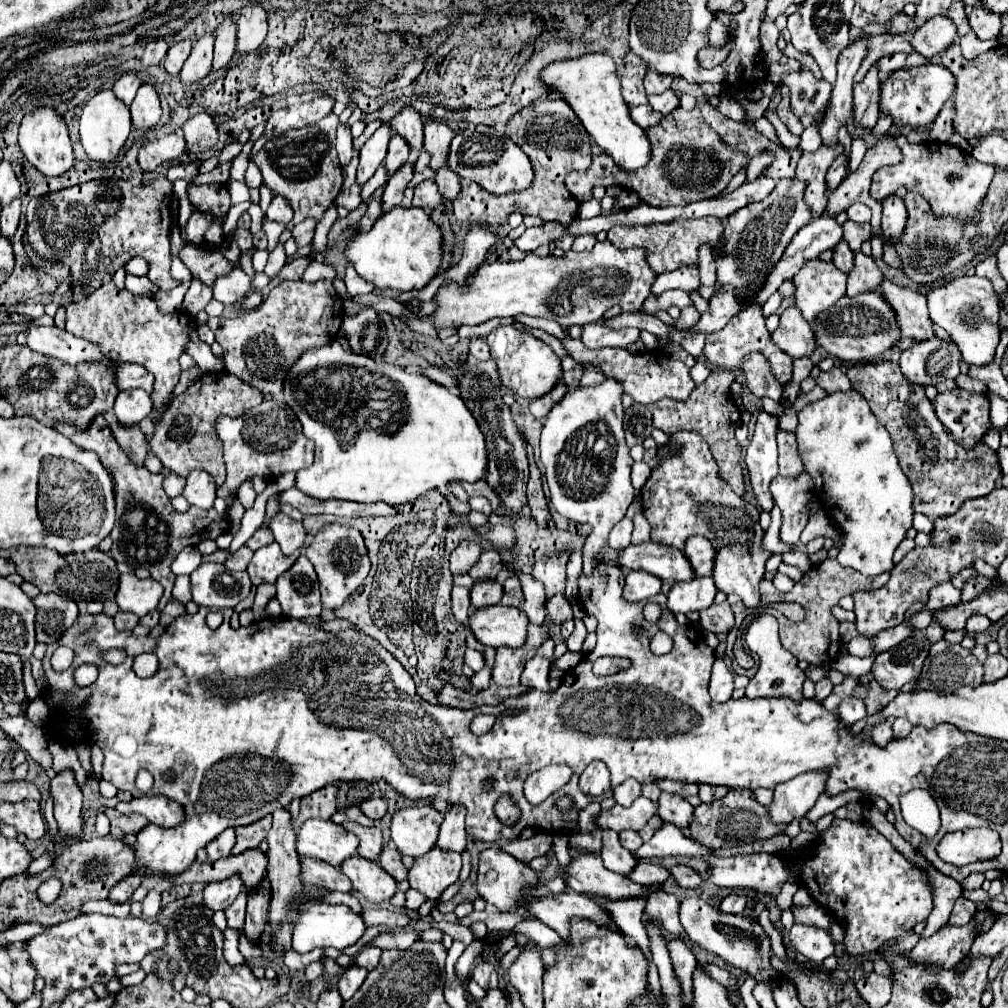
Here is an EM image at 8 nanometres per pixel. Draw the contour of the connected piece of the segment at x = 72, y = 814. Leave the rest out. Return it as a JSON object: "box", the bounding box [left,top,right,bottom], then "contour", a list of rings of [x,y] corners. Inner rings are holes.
{"box":[50,769,82,837],"contour":[[[70,769],[56,773],[50,781],[50,795],[54,799],[54,817],[58,821],[58,829],[64,837],[74,837],[82,833],[82,789]]]}

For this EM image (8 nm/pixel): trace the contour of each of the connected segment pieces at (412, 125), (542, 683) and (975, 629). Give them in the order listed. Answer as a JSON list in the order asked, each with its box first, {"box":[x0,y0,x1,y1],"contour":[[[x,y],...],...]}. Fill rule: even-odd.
[{"box":[392,109,424,149],"contour":[[[402,109],[394,119],[392,119],[392,129],[394,133],[398,133],[400,137],[406,139],[406,143],[412,149],[422,149],[424,145],[424,125],[422,125],[422,117],[412,111],[412,109]]]},{"box":[520,657,550,691],"contour":[[[532,657],[520,677],[520,683],[528,689],[542,689],[548,691],[548,673],[550,673],[550,661],[544,657]]]},{"box":[966,615,990,633],"contour":[[[972,615],[970,619],[968,619],[968,623],[966,623],[966,631],[972,631],[972,633],[982,633],[982,631],[986,631],[988,627],[990,627],[990,619],[988,617],[984,617],[984,615]]]}]

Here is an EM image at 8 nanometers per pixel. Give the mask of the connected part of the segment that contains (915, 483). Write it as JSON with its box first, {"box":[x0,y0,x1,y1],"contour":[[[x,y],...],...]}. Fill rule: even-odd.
{"box":[846,363,1002,519],"contour":[[[864,363],[846,371],[852,389],[862,393],[868,401],[878,423],[886,427],[894,441],[894,451],[904,475],[914,491],[912,509],[936,519],[946,513],[954,513],[966,499],[988,495],[1002,475],[996,451],[984,443],[976,443],[972,449],[964,449],[952,439],[952,433],[936,417],[934,405],[924,395],[924,387],[904,381],[898,363]]]}

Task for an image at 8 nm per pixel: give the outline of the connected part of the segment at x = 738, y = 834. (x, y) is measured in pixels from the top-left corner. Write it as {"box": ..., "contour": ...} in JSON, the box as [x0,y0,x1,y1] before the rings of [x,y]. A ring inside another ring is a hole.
{"box":[690,789,786,845],"contour":[[[730,789],[728,795],[720,801],[702,803],[694,809],[694,823],[690,825],[692,839],[702,845],[746,845],[756,839],[770,839],[786,829],[786,823],[774,823],[770,811],[764,805],[756,803],[756,797],[750,789]]]}

